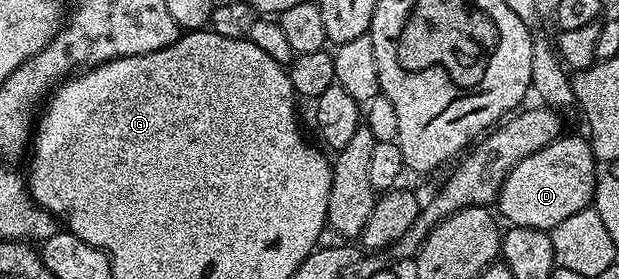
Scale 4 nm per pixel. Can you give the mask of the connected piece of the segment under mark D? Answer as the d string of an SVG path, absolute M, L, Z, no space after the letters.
M583 134L568 135L556 139L550 145L530 153L504 178L498 196L498 215L513 227L533 227L551 232L566 217L589 210L596 194L596 162L592 144Z

